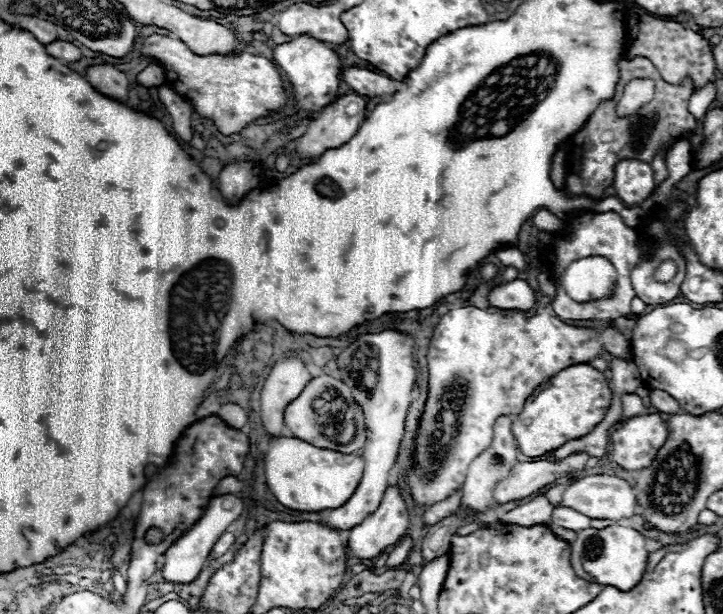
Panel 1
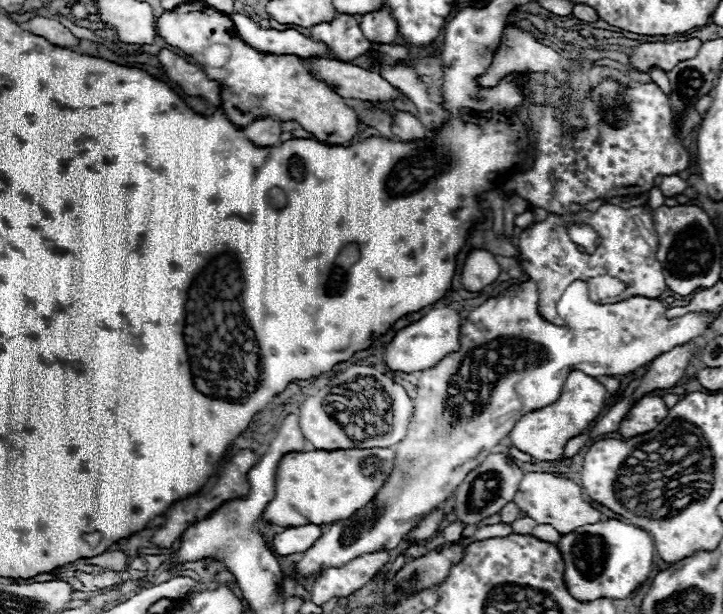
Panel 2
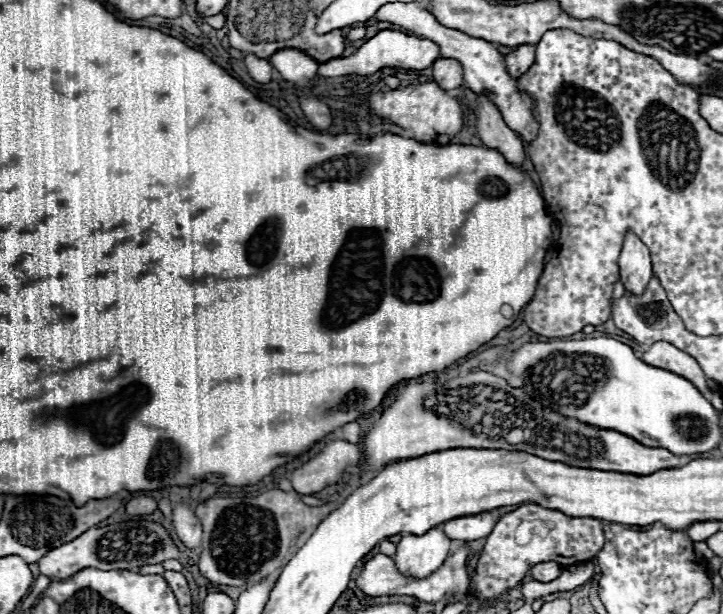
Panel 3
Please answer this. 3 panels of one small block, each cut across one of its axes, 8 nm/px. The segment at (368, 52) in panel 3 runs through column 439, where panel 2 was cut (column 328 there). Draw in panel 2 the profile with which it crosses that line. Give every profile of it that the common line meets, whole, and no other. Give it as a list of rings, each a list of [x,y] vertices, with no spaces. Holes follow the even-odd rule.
[[[230,14],[230,20],[234,22],[236,32],[240,38],[248,44],[254,46],[258,52],[268,52],[268,54],[294,54],[300,58],[328,58],[330,50],[324,42],[316,42],[298,30],[266,30],[260,28],[252,18],[244,14]]]

